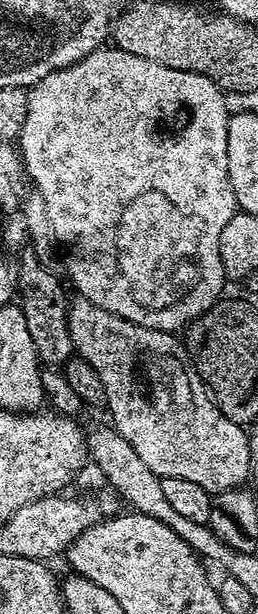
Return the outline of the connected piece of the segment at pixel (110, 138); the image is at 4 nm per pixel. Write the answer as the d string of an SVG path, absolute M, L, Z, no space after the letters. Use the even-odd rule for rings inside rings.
M103 46L95 50L92 54L88 54L80 62L76 62L67 68L56 70L52 74L48 74L48 78L44 78L39 84L34 85L28 92L28 118L24 118L24 126L22 132L18 135L16 141L17 147L20 149L22 157L22 166L27 177L34 179L33 187L40 194L44 194L44 203L48 206L48 222L52 222L52 234L54 235L54 243L60 249L60 260L66 263L66 272L70 275L69 283L74 283L73 291L77 295L82 296L88 302L92 302L96 306L100 306L100 310L108 310L112 314L116 314L120 318L128 318L128 322L136 322L140 326L148 326L156 330L164 330L165 332L174 332L182 330L189 325L191 320L198 316L203 316L209 308L220 298L220 292L216 289L224 284L224 273L222 271L222 263L220 262L220 234L224 231L224 226L228 226L228 218L232 218L235 212L239 211L236 198L232 194L232 186L228 178L228 122L230 121L231 109L226 109L226 100L223 89L216 87L208 78L204 78L204 74L196 74L188 70L172 70L172 66L160 66L160 62L148 62L148 58L136 58L136 54L128 54L124 50L113 46Z

